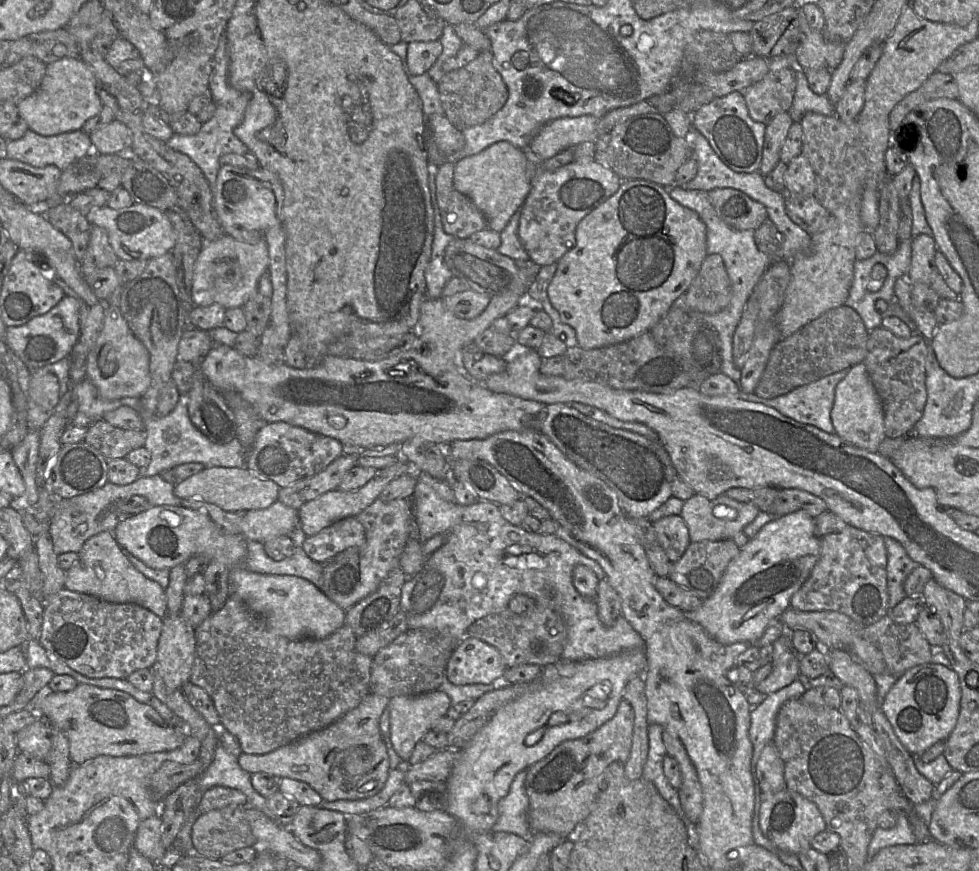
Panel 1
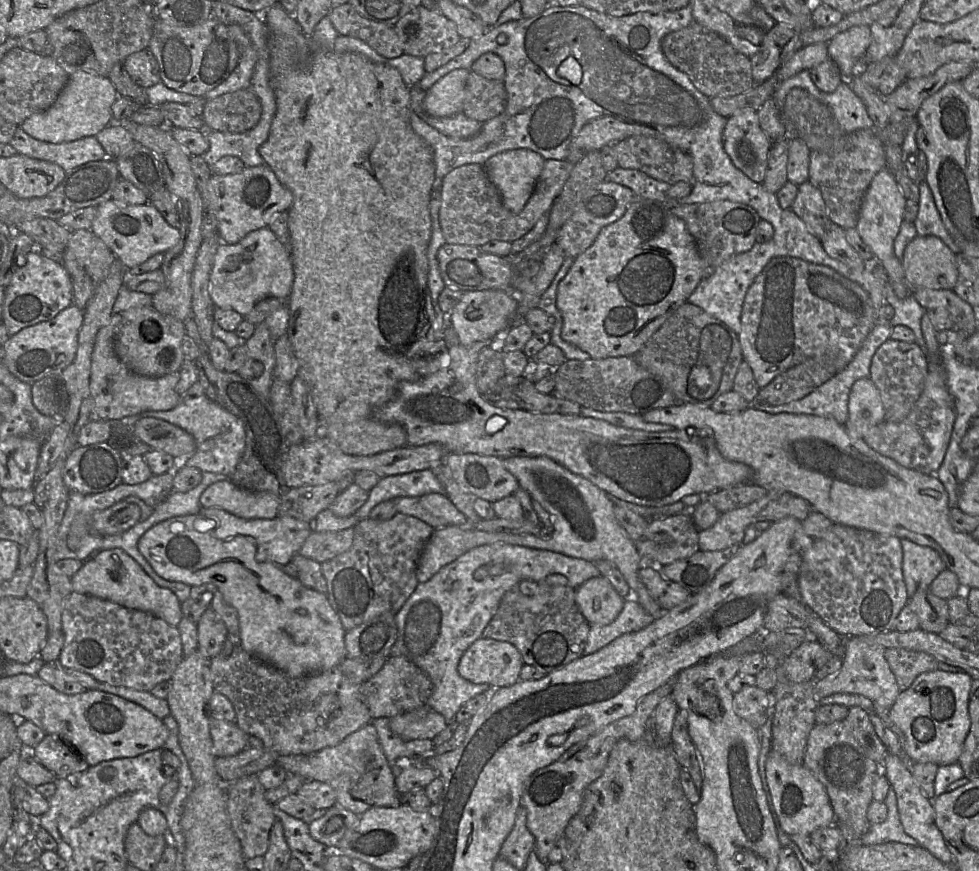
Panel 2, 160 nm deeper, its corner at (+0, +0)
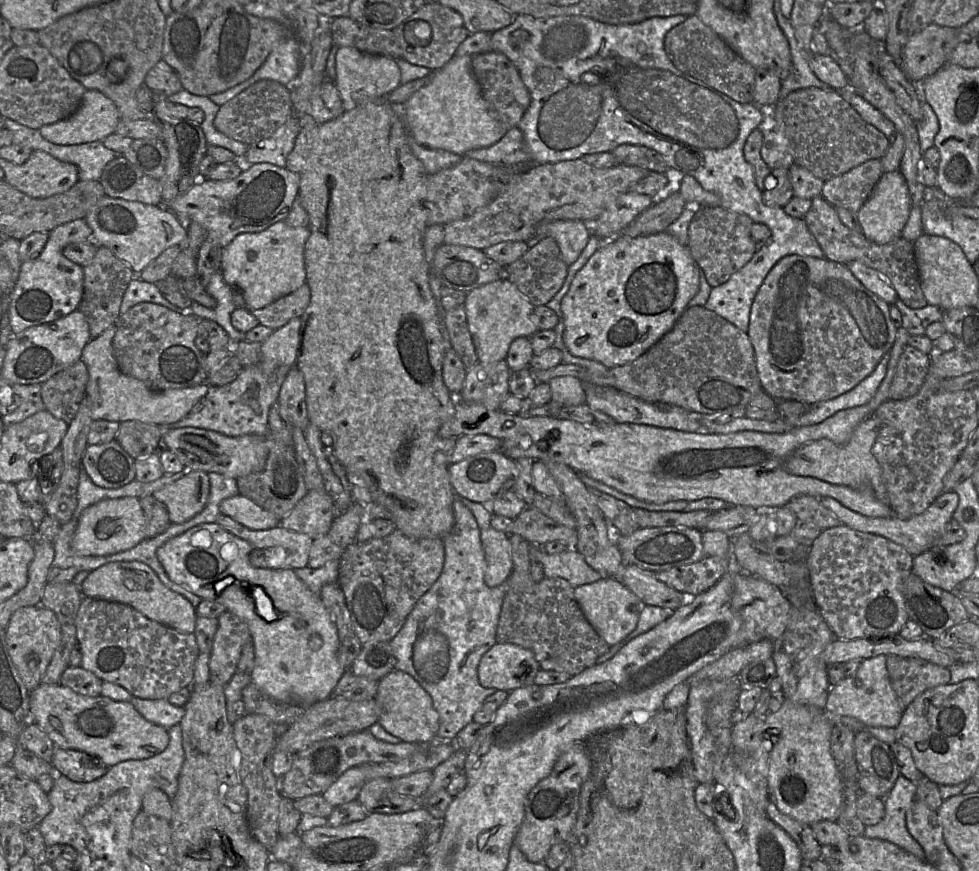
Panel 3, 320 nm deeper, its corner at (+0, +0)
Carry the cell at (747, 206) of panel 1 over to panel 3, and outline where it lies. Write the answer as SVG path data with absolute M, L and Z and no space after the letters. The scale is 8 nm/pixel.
M697 206L688 227L690 253L711 287L726 282L750 261L756 249L752 240L752 219L722 206Z

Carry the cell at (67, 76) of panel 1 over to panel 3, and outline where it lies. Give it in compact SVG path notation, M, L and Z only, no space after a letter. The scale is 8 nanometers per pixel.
M86 90L80 107L73 115L44 125L38 131L51 143L77 145L102 141L115 132L120 120L112 100L99 91Z

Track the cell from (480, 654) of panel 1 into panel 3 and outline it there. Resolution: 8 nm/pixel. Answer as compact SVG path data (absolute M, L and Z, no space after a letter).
M496 643L482 656L478 679L485 688L511 692L534 684L540 669L530 650L516 644Z

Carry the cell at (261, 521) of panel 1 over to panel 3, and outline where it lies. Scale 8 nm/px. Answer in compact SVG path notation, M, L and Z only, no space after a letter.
M220 513L216 519L216 524L234 536L246 540L251 544L252 549L268 549L264 553L265 555L274 556L272 552L277 552L278 558L276 560L279 561L272 562L274 564L273 568L296 569L308 566L308 557L313 539L306 534L288 530L281 525L267 530L252 530Z

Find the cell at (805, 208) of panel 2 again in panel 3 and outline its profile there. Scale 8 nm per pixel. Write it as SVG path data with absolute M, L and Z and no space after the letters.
M822 196L811 199L811 206L803 219L828 260L844 265L851 261L860 261L876 270L891 284L897 292L898 298L906 306L920 309L928 305L920 285L914 242L899 237L886 244L874 243L868 240L863 233L852 231L846 227L839 219L835 207Z

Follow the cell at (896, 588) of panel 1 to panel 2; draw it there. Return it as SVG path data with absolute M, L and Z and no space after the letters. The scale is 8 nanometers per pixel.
M904 538L900 541L903 549L903 577L910 600L916 592L929 590L933 580L947 568L940 555L932 548Z

